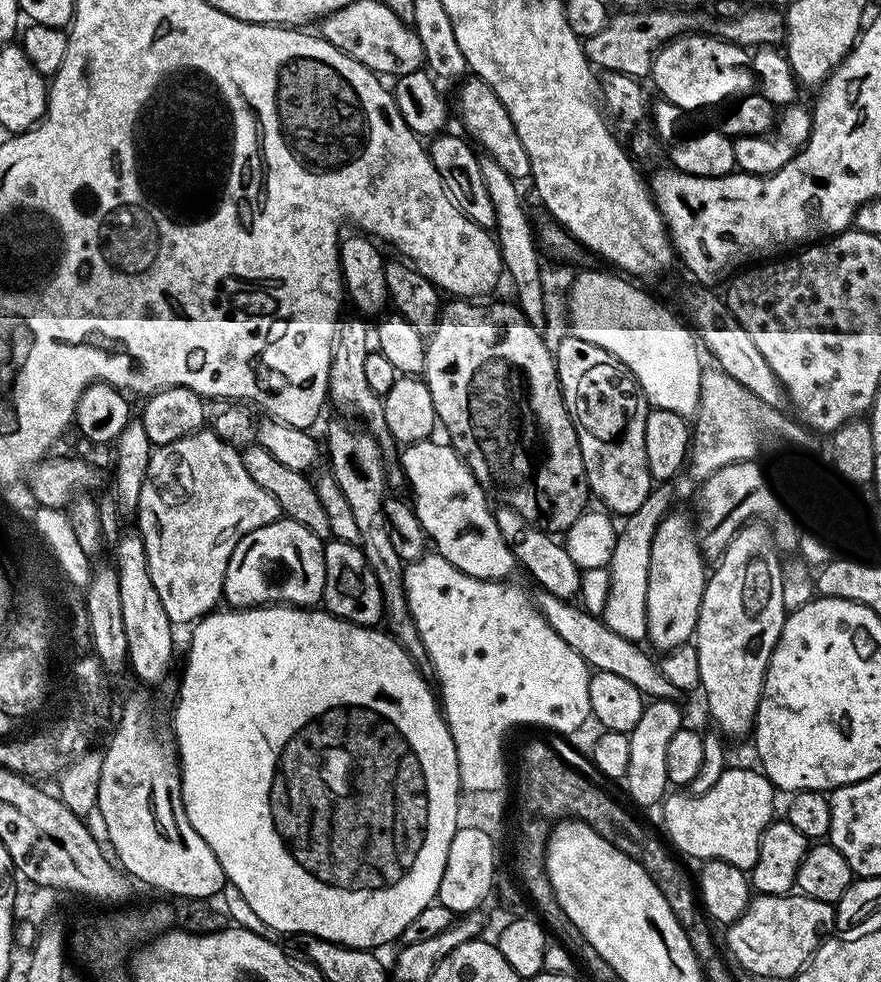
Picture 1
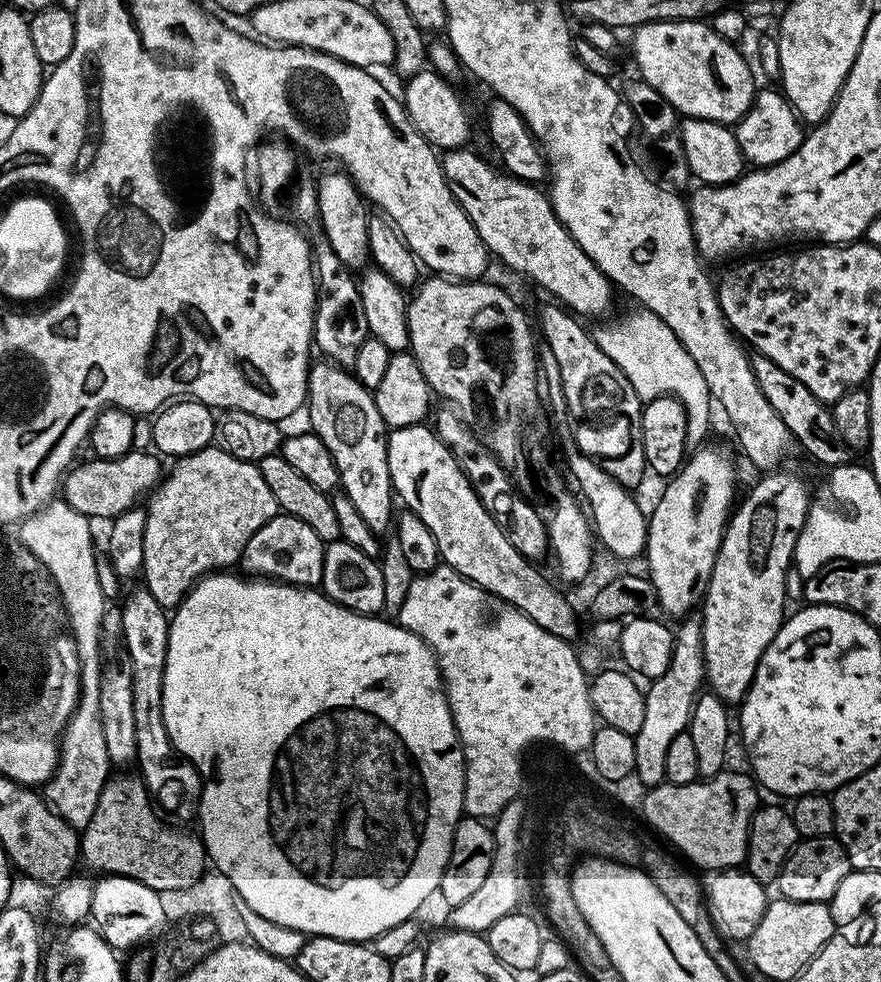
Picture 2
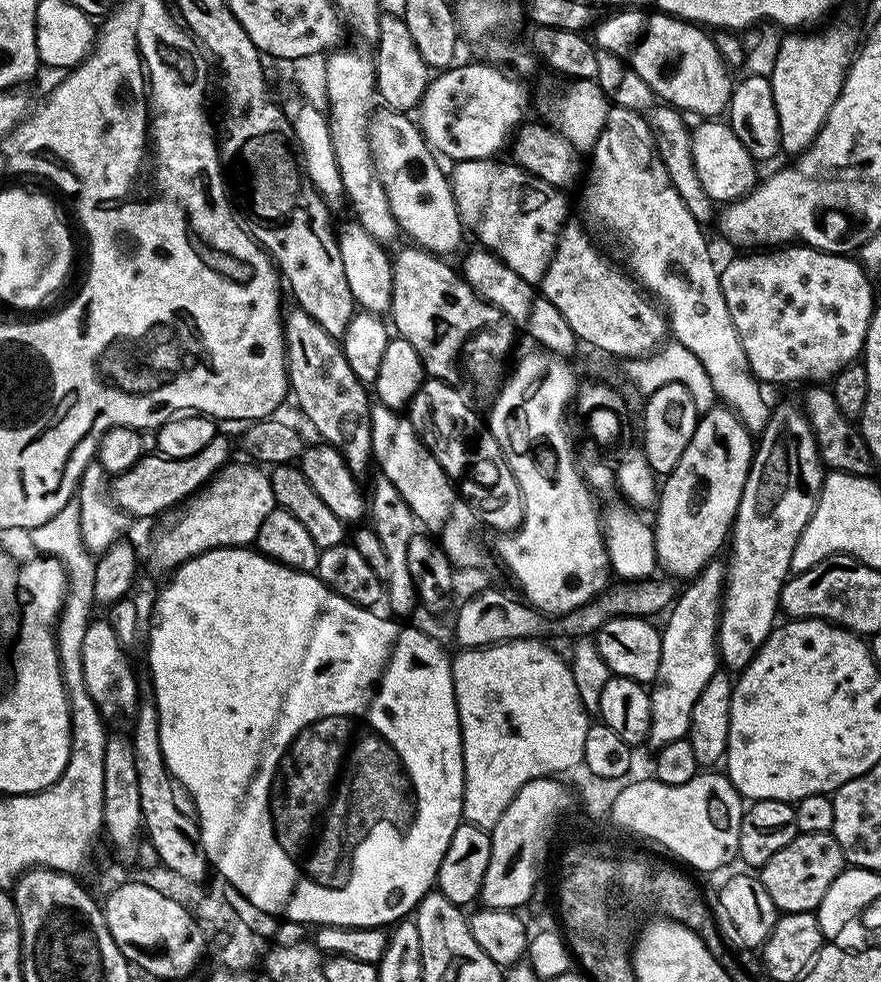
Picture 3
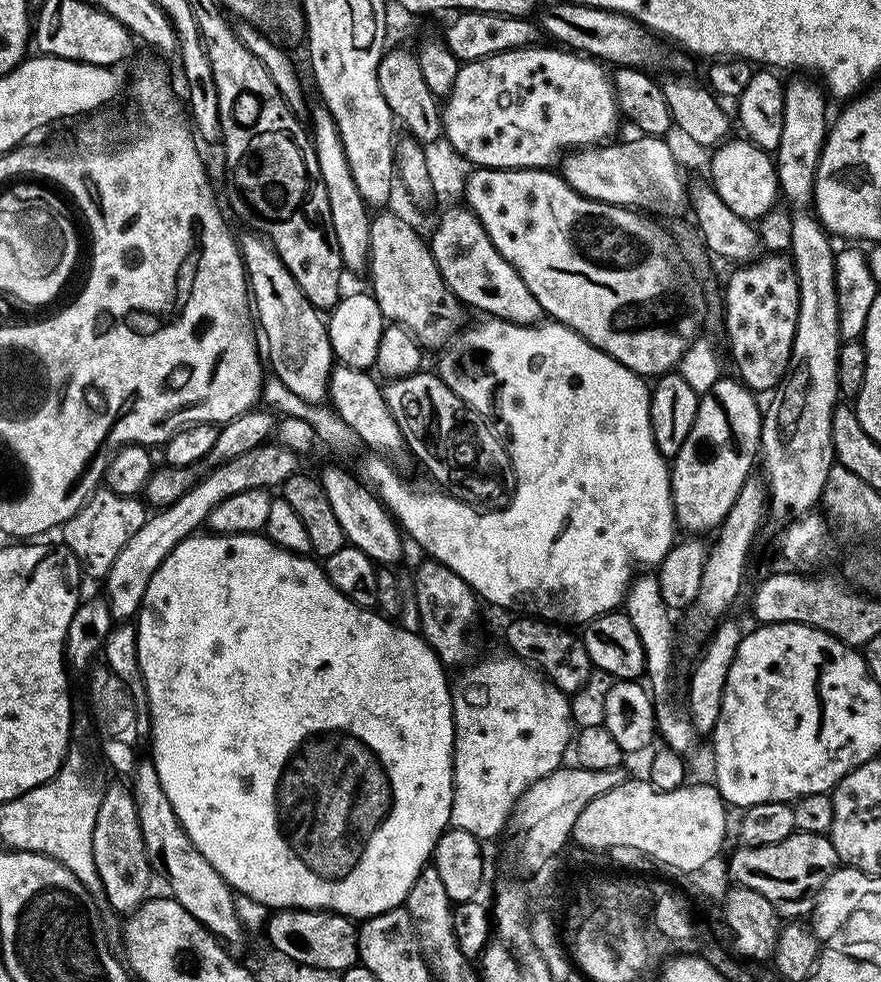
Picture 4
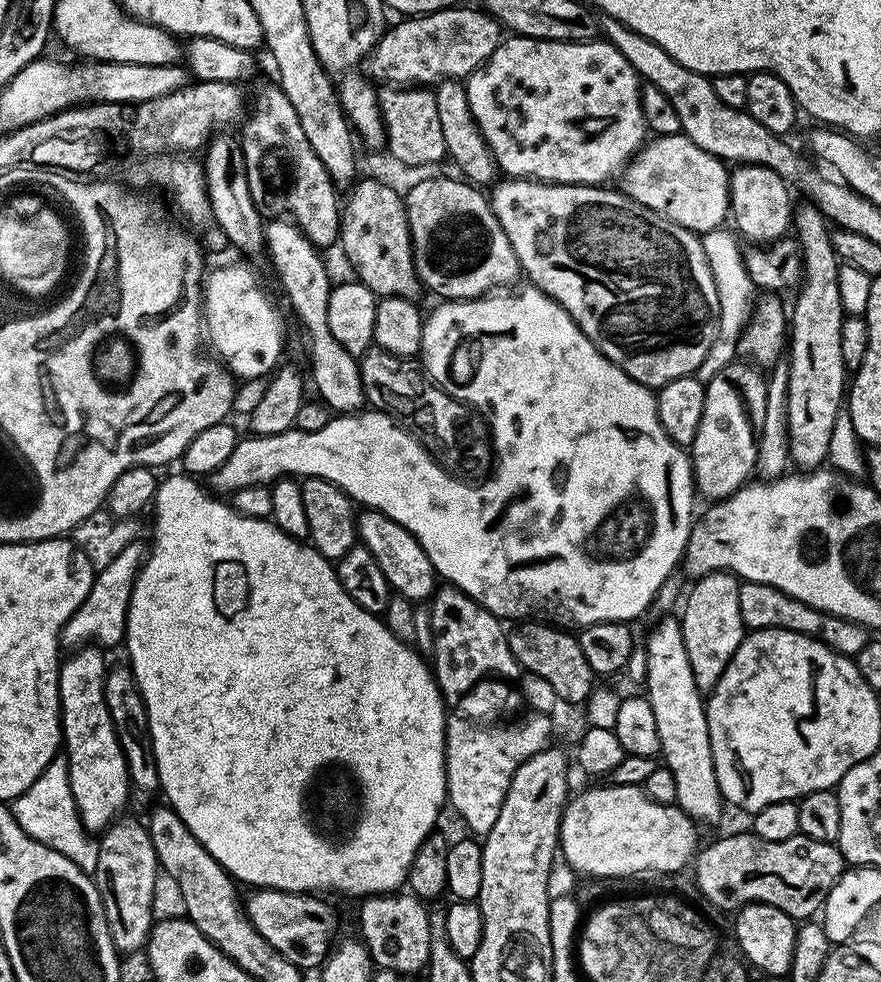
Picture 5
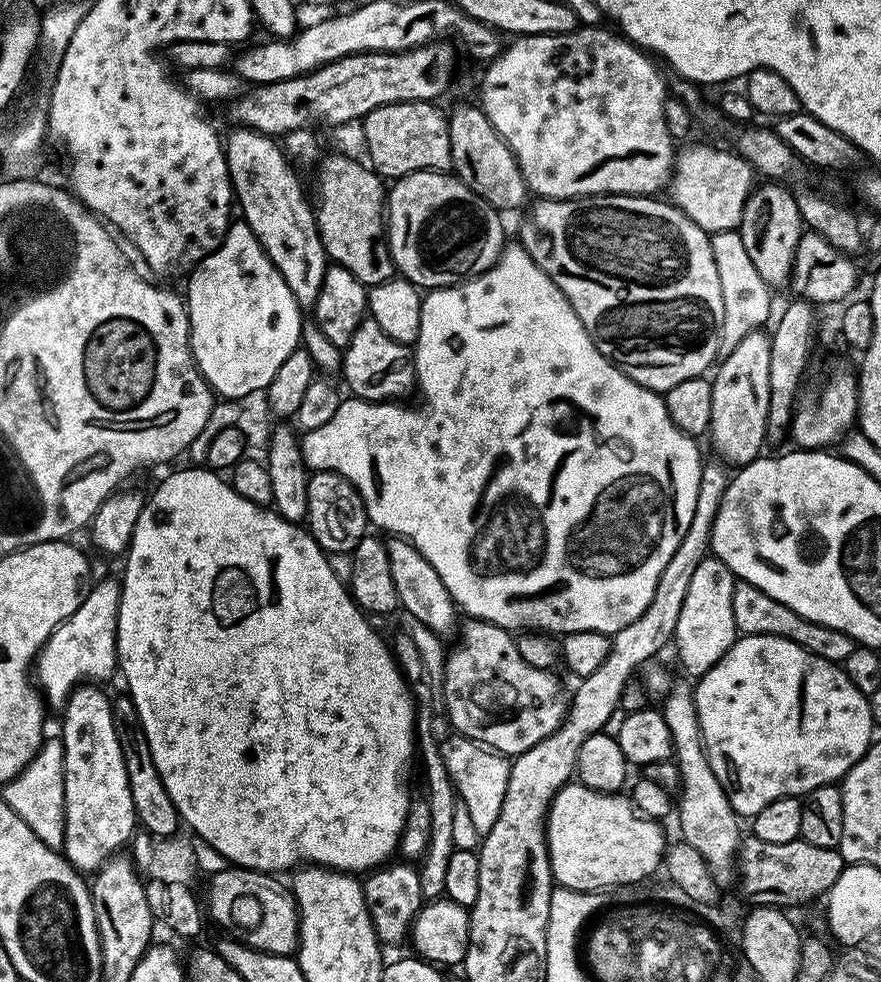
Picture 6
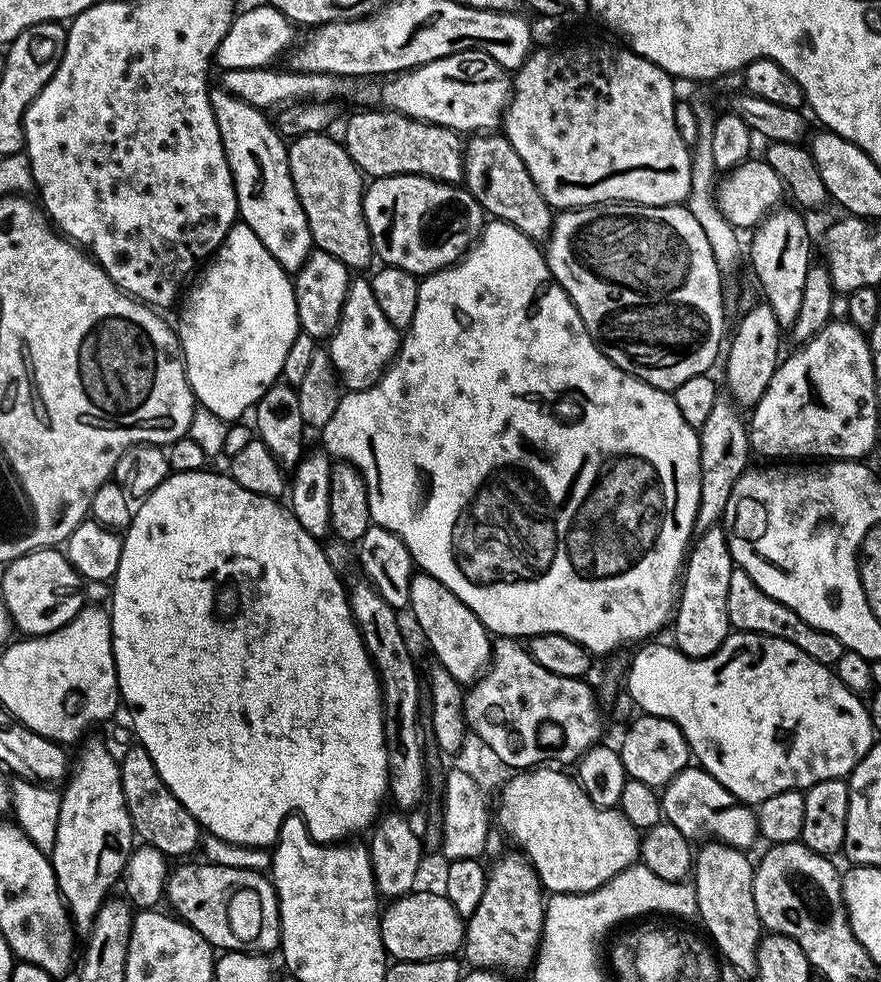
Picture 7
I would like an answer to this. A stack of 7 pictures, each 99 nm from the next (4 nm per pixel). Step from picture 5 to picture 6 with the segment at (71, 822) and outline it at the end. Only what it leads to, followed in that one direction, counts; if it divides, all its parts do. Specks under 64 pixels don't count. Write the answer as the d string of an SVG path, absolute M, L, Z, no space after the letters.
M45 739L40 745L40 753L29 762L27 767L14 779L3 785L2 799L46 842L46 846L57 850L64 847L64 807L66 806L66 790L64 789L64 742L63 739Z

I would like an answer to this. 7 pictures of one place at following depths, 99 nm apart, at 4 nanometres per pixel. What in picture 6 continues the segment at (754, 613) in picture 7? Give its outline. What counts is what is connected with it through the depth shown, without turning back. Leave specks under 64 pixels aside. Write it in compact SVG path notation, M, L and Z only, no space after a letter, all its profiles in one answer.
M737 582L734 586L734 622L740 636L777 636L786 638L814 654L818 658L826 658L831 664L843 665L844 659L850 655L850 650L858 647L856 641L851 640L842 630L834 630L830 626L822 626L818 622L810 622L802 618L790 606L770 598L758 586Z

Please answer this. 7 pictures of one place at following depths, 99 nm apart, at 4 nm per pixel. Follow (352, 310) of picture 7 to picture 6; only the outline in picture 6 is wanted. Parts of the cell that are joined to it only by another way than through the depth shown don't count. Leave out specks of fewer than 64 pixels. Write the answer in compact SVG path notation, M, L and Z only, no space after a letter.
M371 318L358 326L354 338L342 352L342 377L357 400L396 402L408 391L416 388L416 366L414 352L409 345L394 342Z

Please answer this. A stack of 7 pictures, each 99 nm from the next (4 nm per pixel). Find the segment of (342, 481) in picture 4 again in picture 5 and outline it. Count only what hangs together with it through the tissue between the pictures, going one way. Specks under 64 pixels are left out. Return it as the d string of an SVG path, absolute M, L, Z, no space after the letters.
M364 510L357 515L356 530L358 540L363 547L370 549L378 558L378 566L382 566L382 574L386 574L386 582L393 593L404 596L411 602L427 601L438 587L436 568L430 562L426 550L398 522L391 520L386 514Z

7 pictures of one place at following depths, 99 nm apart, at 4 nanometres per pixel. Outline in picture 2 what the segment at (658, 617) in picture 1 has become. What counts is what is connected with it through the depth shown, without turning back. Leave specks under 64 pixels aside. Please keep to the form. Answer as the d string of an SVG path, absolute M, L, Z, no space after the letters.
M702 446L691 453L681 464L679 472L668 481L666 494L652 516L647 517L648 540L646 559L648 569L646 575L656 591L656 603L665 617L684 618L689 615L692 607L701 603L708 590L708 579L714 570L716 555L720 543L724 540L724 530L728 526L730 513L734 508L732 495L736 492L736 468L732 460L720 448Z

